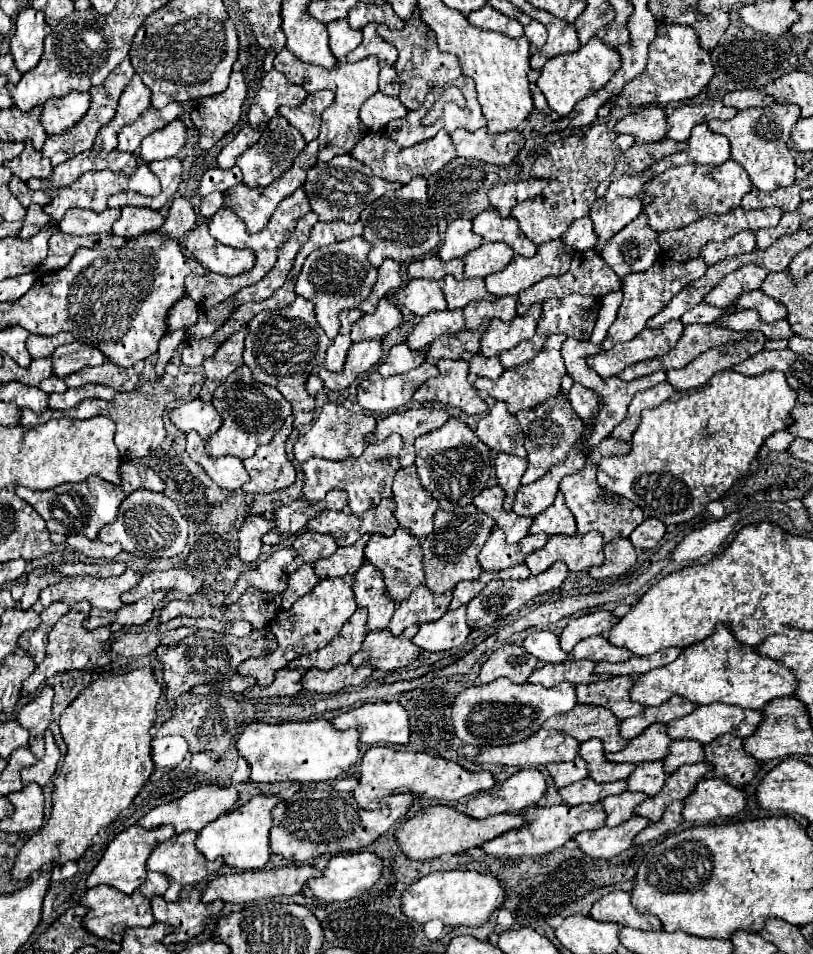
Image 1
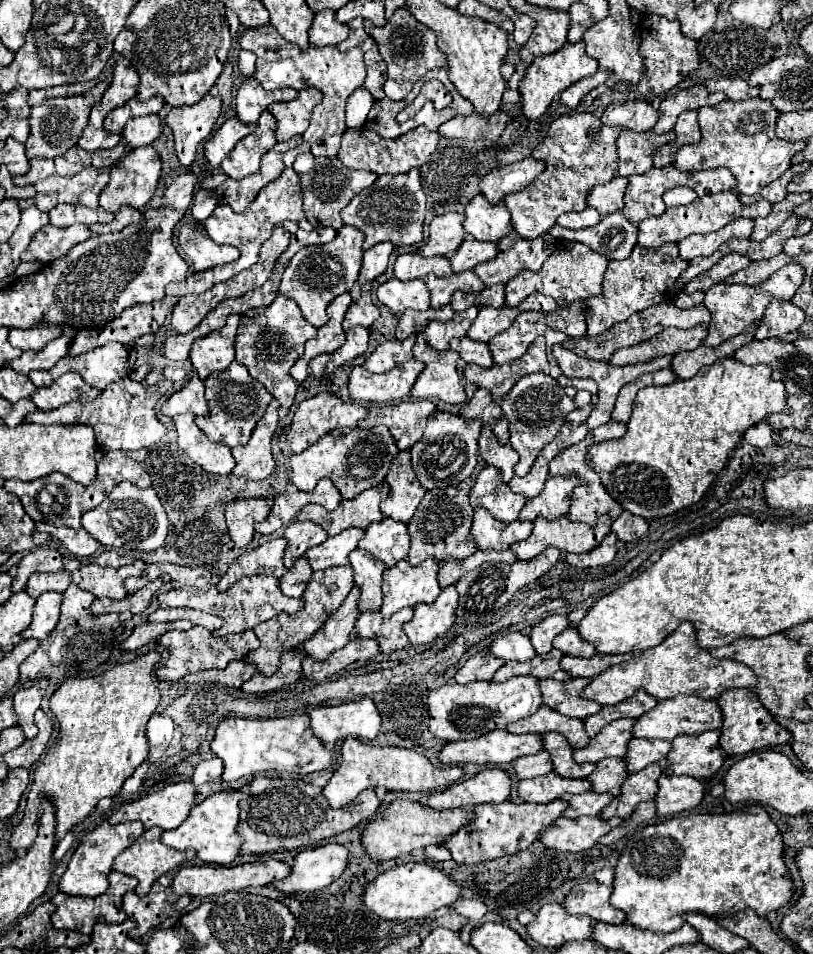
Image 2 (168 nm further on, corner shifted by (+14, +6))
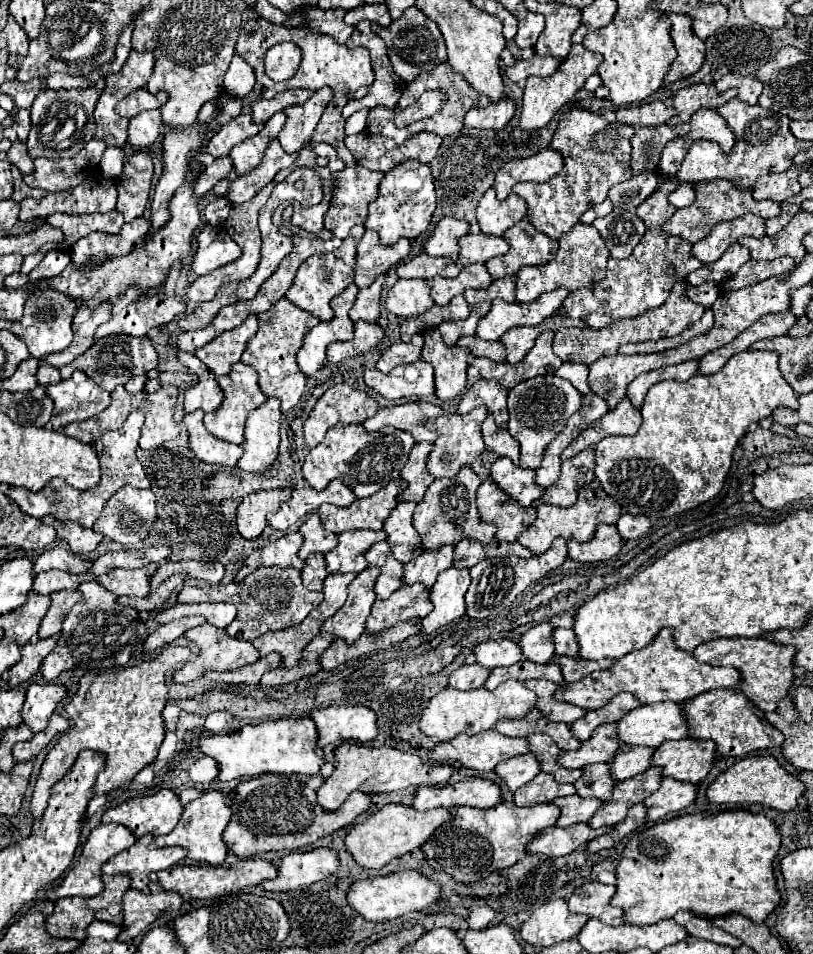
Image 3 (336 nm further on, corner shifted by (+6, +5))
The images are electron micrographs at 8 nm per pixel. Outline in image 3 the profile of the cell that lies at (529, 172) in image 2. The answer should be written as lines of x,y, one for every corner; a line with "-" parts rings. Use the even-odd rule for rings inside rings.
550,147
542,149
532,157
504,163
502,169
496,173
496,181
494,181
496,195
498,199
506,199
512,193
512,187
520,181
544,183
550,177
554,177
562,167
564,167
562,155

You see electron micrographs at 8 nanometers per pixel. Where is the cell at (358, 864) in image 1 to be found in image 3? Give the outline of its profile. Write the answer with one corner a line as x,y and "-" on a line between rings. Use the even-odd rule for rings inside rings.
320,847
304,853
288,853
278,865
278,877
262,881
266,891
290,891
312,885
338,871
338,855
332,849

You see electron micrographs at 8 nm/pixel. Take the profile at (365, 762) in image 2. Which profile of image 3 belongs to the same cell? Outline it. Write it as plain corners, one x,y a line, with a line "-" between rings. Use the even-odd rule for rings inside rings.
342,743
334,749
336,769
330,777
326,777
324,785
316,791
316,801
322,809
336,811
338,805
346,801
352,791
362,793
384,793
406,787
422,787
422,785
446,785
450,775
454,773
452,765
442,763
424,763
416,755
408,755
404,751
392,747
364,747
356,743

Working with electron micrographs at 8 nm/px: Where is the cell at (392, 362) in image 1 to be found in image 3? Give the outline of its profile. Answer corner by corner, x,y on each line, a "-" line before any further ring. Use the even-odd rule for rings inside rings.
414,335
410,343
398,341
394,345
390,345
384,355
380,357
380,361
376,363
376,369
386,373
392,371
398,365
406,365
406,363
414,363
420,359
422,353
422,345
424,345
424,337
422,335

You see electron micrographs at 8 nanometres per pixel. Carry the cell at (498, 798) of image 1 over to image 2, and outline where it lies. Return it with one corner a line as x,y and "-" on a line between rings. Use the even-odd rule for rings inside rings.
490,768
482,770
470,780
460,784
452,784
442,792
436,792
428,798
428,806
436,810
450,810
450,808
466,808
486,802
504,802
510,798
512,792
512,778
506,770

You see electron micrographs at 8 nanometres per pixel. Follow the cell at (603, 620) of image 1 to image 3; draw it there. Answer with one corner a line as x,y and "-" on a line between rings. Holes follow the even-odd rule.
544,621
532,629
528,629
522,639
518,641
522,655
532,663
548,663
554,657
554,643
552,643
552,627

